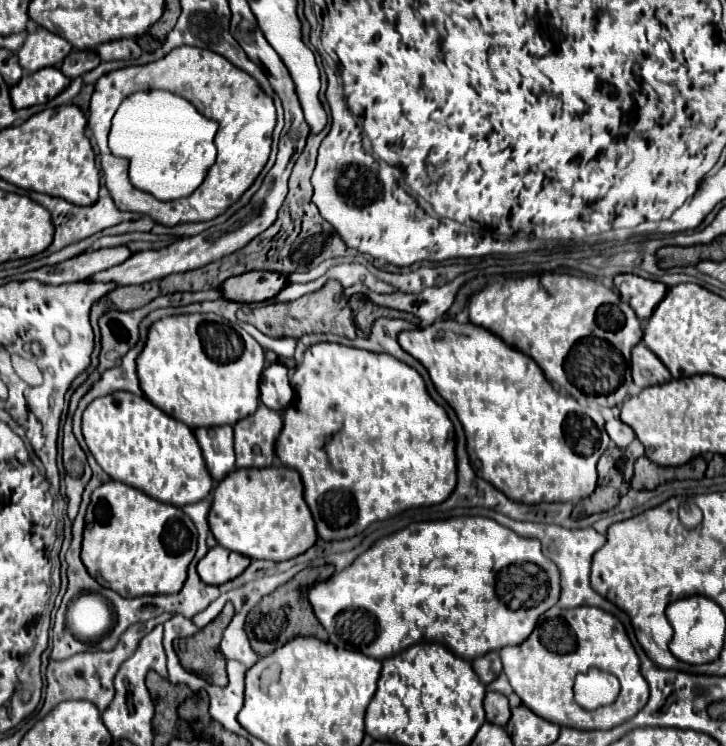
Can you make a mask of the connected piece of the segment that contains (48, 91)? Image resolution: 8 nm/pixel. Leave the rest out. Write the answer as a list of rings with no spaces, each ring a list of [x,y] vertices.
[[[58,68],[38,70],[24,76],[16,86],[10,88],[10,98],[16,110],[30,108],[34,104],[44,104],[56,98],[64,88],[68,88],[70,78],[66,78]]]

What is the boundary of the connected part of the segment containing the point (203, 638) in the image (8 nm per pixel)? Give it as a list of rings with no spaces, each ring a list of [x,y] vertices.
[[[228,602],[224,610],[196,636],[178,640],[174,644],[180,664],[188,672],[196,672],[198,676],[206,678],[214,686],[226,686],[226,660],[220,652],[220,640],[224,628],[230,624],[234,616],[234,606]]]

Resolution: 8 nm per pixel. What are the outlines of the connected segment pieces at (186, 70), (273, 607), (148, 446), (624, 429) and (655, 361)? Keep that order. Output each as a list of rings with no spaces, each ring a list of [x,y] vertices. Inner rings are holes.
[[[182,46],[174,48],[168,56],[156,62],[144,66],[120,68],[110,74],[104,74],[96,82],[96,90],[92,94],[88,126],[100,148],[102,172],[116,206],[120,210],[146,214],[158,224],[176,226],[184,222],[206,222],[224,214],[252,186],[252,182],[258,178],[270,156],[272,130],[276,126],[276,108],[272,98],[262,92],[262,88],[258,86],[258,82],[254,82],[254,78],[250,78],[250,74],[238,70],[220,54],[214,54],[212,50]],[[150,90],[174,92],[194,102],[194,106],[198,106],[202,114],[214,118],[220,124],[214,140],[218,148],[218,158],[208,168],[204,182],[190,196],[172,202],[156,200],[152,194],[134,188],[128,178],[128,160],[114,156],[108,148],[110,124],[120,102],[134,92],[150,92]]]
[[[330,564],[320,566],[320,568],[306,568],[306,570],[298,572],[284,586],[270,592],[266,598],[260,600],[260,604],[256,604],[250,610],[250,614],[246,618],[246,634],[258,656],[266,656],[266,654],[274,652],[276,648],[284,646],[286,642],[290,642],[296,636],[314,636],[318,640],[328,640],[326,630],[322,628],[322,624],[318,622],[318,618],[312,612],[312,606],[308,602],[308,590],[314,584],[322,582],[324,578],[330,578],[332,574],[334,574],[334,566],[330,566]]]
[[[114,392],[102,398],[96,398],[82,416],[82,434],[86,438],[86,444],[90,452],[94,454],[100,468],[112,478],[126,482],[128,486],[134,486],[148,494],[154,500],[172,504],[172,506],[186,506],[200,502],[208,496],[208,492],[214,488],[212,476],[206,468],[206,462],[202,458],[202,450],[198,446],[198,440],[194,438],[192,428],[186,424],[170,418],[160,408],[156,408],[148,398],[136,396],[130,392]]]
[[[610,418],[606,422],[606,432],[616,442],[618,448],[628,448],[628,444],[636,438],[636,434],[634,434],[634,430],[630,426],[626,426],[622,420],[614,420],[614,418]]]
[[[644,342],[634,346],[632,350],[632,378],[634,378],[634,384],[638,384],[640,388],[648,388],[648,386],[656,386],[672,380],[668,368],[662,364],[660,358],[656,358],[648,350]]]

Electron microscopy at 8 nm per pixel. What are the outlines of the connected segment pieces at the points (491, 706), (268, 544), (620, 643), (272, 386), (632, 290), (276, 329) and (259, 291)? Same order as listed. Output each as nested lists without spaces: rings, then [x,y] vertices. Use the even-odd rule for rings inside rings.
[[[488,692],[484,698],[484,710],[486,710],[486,720],[496,726],[506,726],[510,720],[510,706],[508,698],[498,692]]]
[[[250,468],[234,470],[214,490],[214,502],[208,514],[210,530],[218,544],[248,558],[288,560],[304,554],[318,540],[316,522],[304,500],[300,474],[292,468]]]
[[[550,608],[546,610],[534,632],[518,646],[506,646],[500,650],[500,660],[504,666],[504,674],[508,676],[514,692],[522,698],[522,702],[534,710],[534,714],[570,728],[594,730],[594,728],[614,728],[632,716],[636,716],[644,704],[648,702],[648,684],[644,682],[638,666],[638,654],[618,618],[612,614],[592,608]],[[588,668],[602,668],[604,672],[614,674],[620,680],[618,698],[602,706],[602,710],[580,712],[580,704],[576,704],[572,696],[574,676]]]
[[[272,364],[262,372],[260,400],[276,412],[284,412],[294,400],[294,390],[288,380],[288,370],[282,364]]]
[[[618,274],[614,278],[614,288],[622,294],[624,302],[634,306],[634,312],[640,320],[648,320],[652,316],[654,308],[658,302],[662,302],[668,290],[666,284],[640,278],[636,274]]]
[[[330,280],[324,284],[322,290],[302,296],[294,302],[278,302],[278,304],[268,304],[262,308],[254,308],[252,312],[244,314],[244,320],[252,326],[256,326],[260,332],[280,338],[280,336],[292,336],[292,338],[300,338],[304,334],[320,334],[320,332],[330,332],[330,334],[338,334],[338,336],[346,336],[346,338],[354,338],[356,330],[352,324],[352,312],[348,306],[348,300],[344,296],[344,288],[340,286],[340,282]]]
[[[246,272],[226,280],[220,290],[224,298],[236,302],[264,302],[278,296],[288,286],[284,274],[266,274],[266,272]]]

